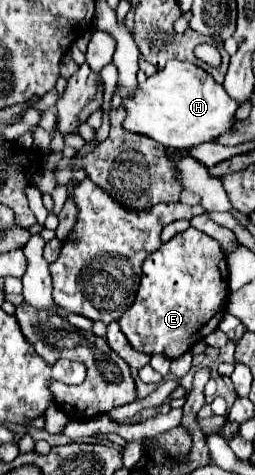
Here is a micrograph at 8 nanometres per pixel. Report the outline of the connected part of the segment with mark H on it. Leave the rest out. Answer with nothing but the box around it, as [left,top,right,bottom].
[122,61,238,149]

